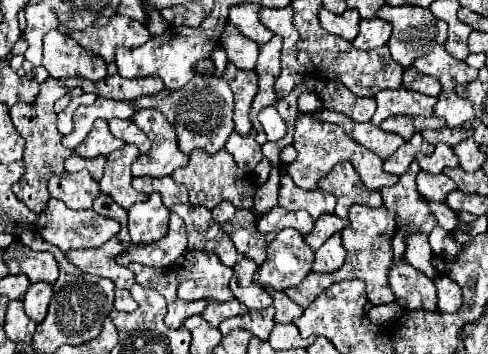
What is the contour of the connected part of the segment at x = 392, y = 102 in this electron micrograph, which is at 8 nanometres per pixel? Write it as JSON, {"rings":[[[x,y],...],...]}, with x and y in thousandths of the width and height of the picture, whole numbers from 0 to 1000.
{"rings":[[[832,249],[811,254],[779,254],[770,266],[770,322],[762,328],[762,350],[779,356],[779,345],[795,328],[840,322],[840,328],[885,328],[889,322],[889,271],[873,271],[861,260],[844,260]]]}

